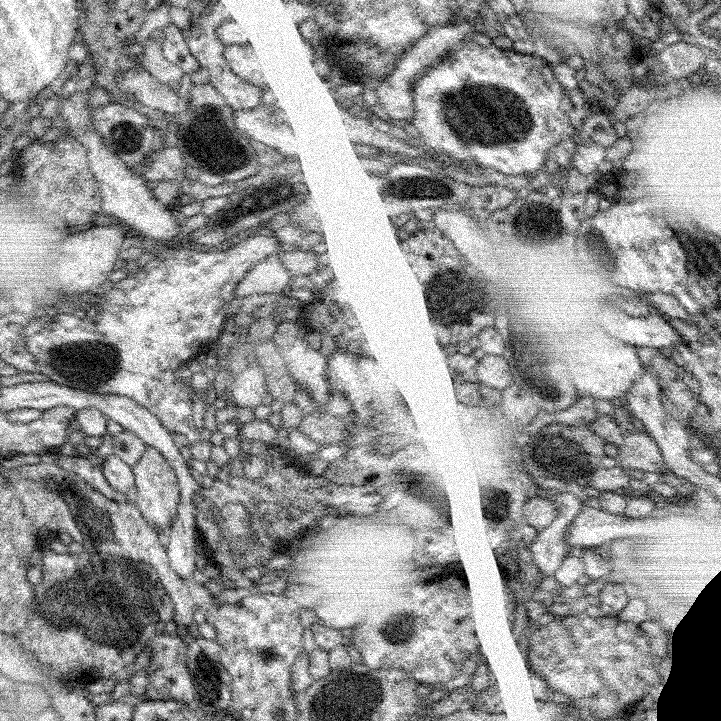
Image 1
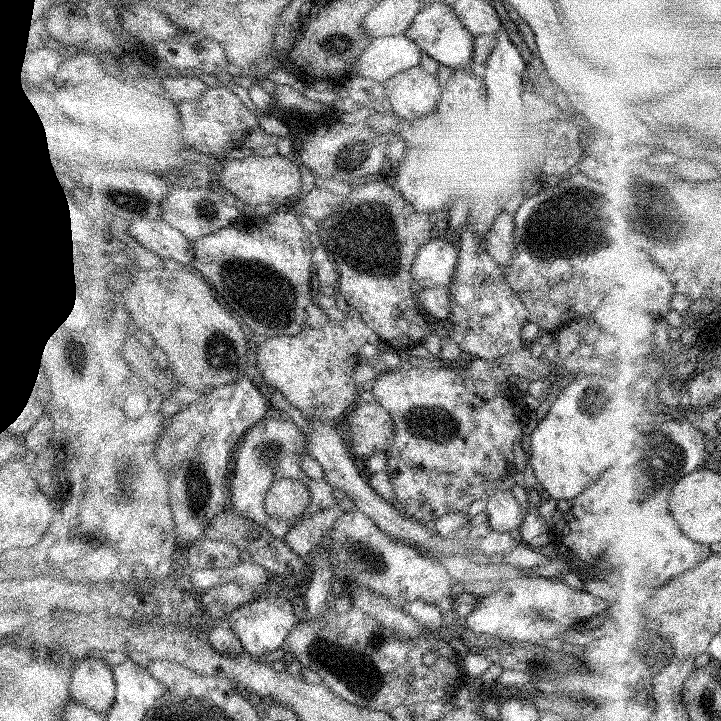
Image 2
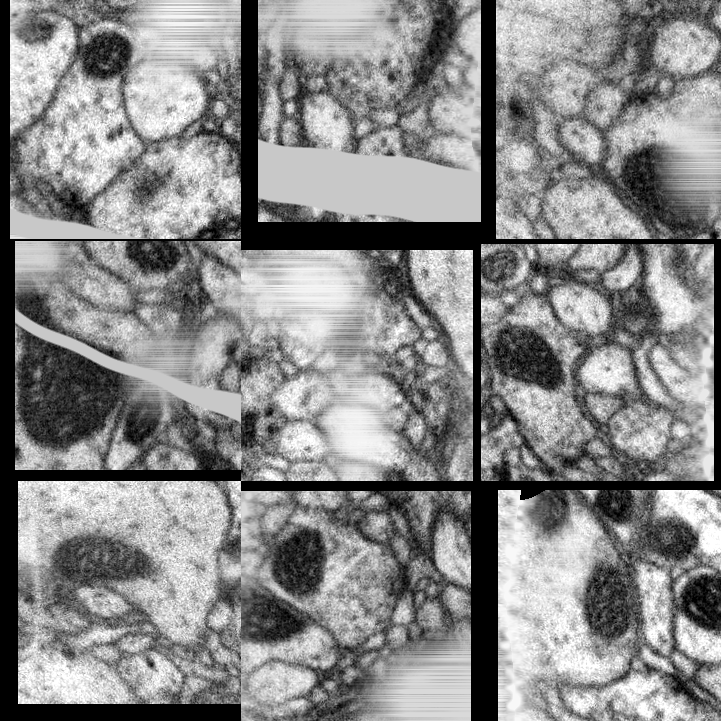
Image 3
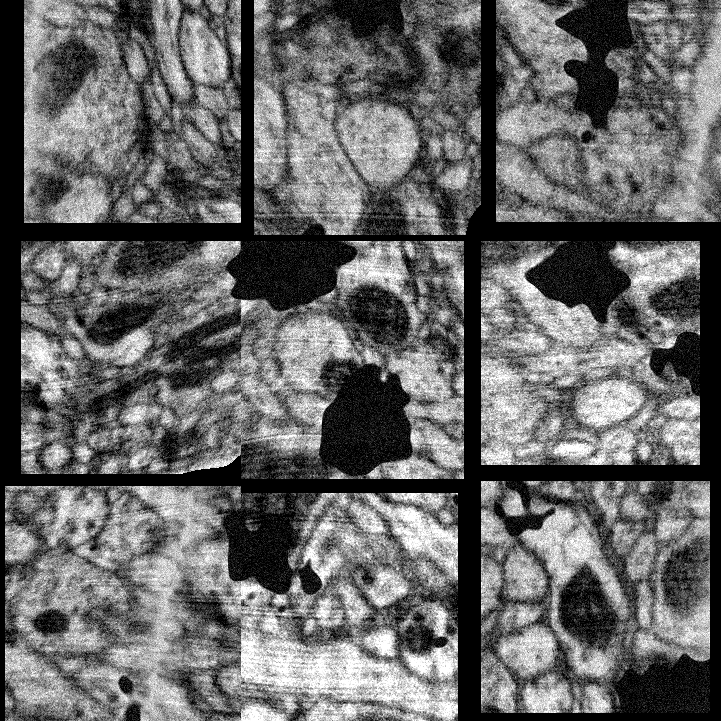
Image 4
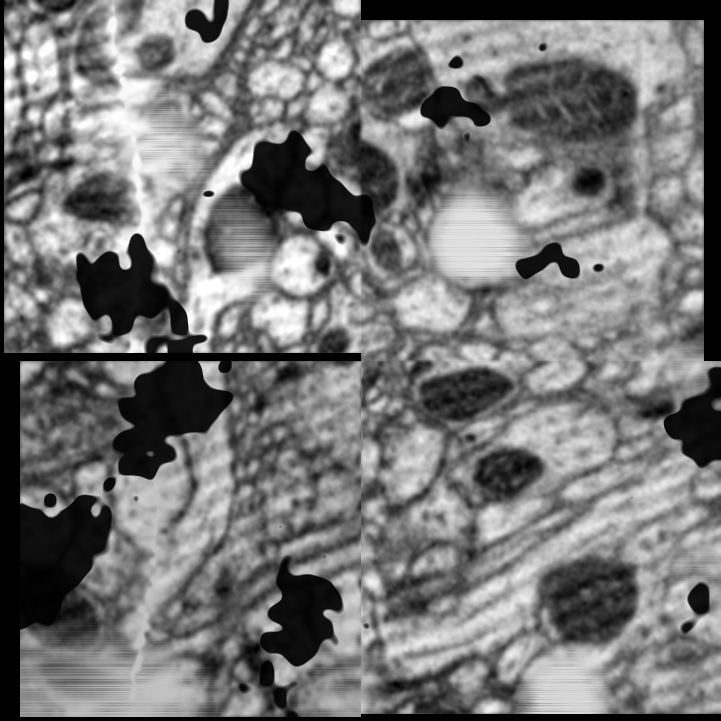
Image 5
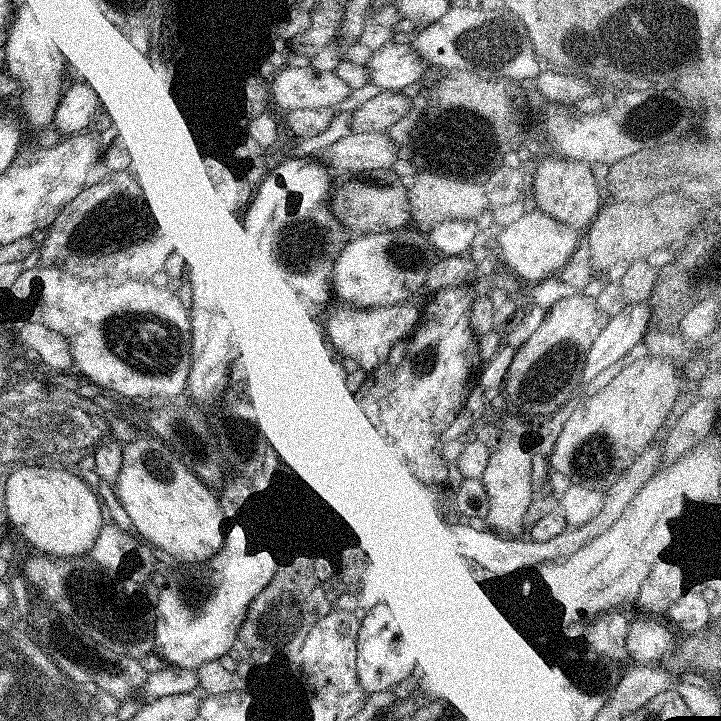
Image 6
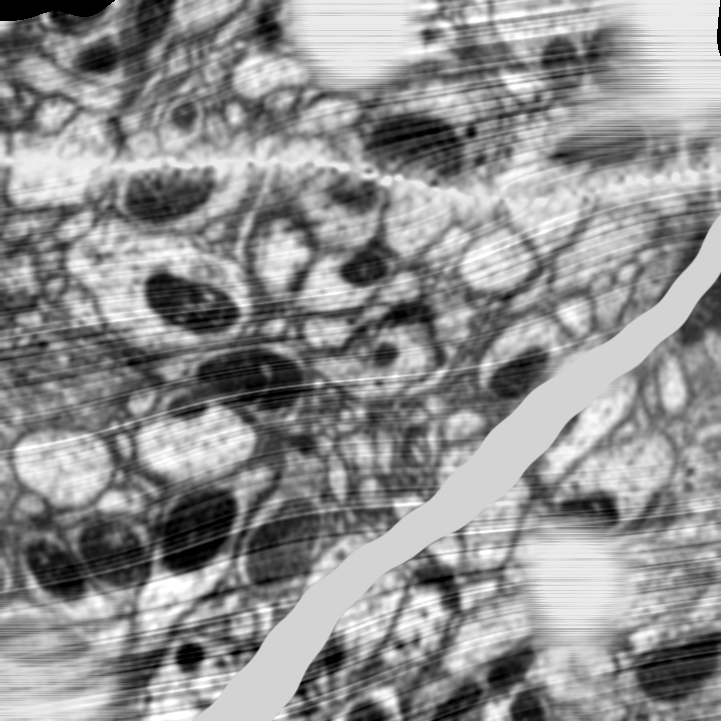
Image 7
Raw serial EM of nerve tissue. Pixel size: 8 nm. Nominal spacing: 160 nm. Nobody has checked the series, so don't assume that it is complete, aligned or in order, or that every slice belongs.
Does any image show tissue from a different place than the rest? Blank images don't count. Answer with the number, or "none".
1

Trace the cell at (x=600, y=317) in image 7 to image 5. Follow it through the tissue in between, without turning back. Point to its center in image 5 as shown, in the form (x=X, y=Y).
(x=558, y=356)

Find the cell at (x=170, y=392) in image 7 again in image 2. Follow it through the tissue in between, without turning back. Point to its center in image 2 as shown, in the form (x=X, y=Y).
(x=583, y=430)

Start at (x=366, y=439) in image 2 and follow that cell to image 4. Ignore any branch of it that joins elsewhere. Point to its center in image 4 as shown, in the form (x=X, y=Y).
(x=556, y=155)

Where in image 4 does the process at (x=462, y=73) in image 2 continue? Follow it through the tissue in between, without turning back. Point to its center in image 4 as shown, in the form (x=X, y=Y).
(x=523, y=577)

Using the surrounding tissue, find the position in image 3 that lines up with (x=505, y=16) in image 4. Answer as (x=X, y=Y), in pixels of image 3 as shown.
(x=517, y=410)

